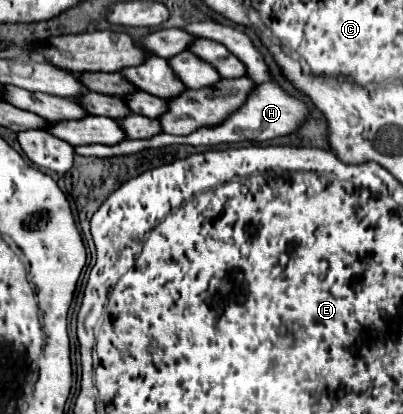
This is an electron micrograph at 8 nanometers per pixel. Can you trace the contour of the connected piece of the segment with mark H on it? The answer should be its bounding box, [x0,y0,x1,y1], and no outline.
[74,82,308,158]

